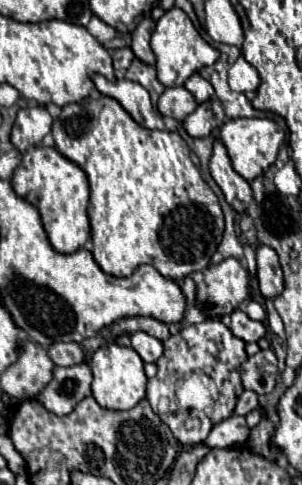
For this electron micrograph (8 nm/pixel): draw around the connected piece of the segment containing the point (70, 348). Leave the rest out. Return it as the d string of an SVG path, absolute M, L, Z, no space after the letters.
M57 342L49 346L49 356L55 362L55 366L71 366L71 364L83 364L85 362L85 350L77 342Z

